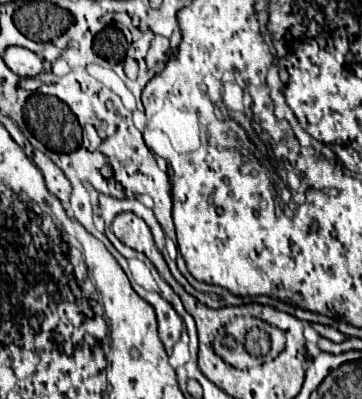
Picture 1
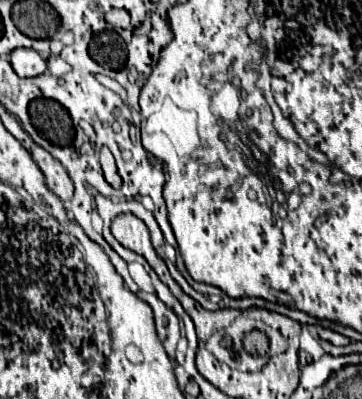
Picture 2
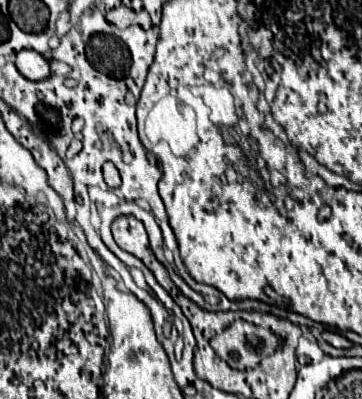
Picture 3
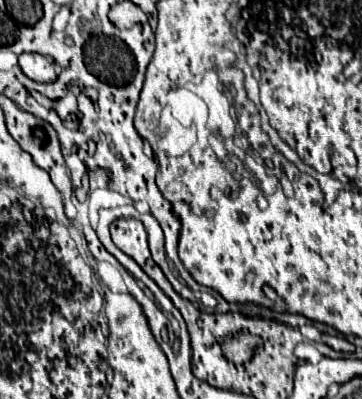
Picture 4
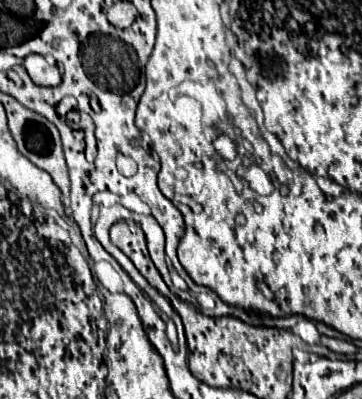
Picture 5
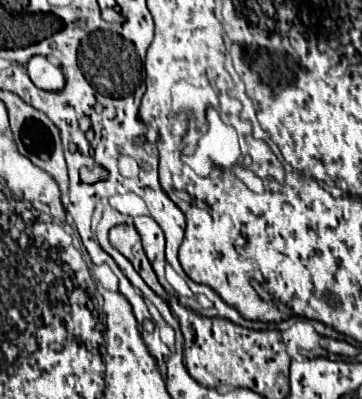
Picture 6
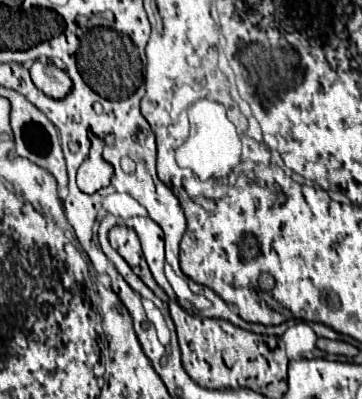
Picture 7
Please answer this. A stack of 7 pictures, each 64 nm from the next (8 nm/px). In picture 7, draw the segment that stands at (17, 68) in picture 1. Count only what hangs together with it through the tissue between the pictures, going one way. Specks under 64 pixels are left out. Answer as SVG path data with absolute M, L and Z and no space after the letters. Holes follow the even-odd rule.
M36 60L30 68L30 76L32 76L32 82L36 84L36 88L40 88L44 94L48 94L50 98L56 98L56 100L64 98L72 88L70 76L50 62Z

